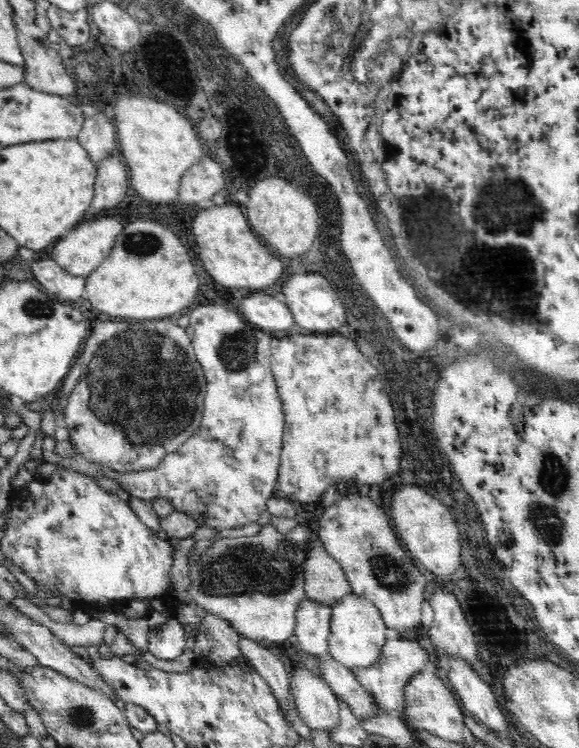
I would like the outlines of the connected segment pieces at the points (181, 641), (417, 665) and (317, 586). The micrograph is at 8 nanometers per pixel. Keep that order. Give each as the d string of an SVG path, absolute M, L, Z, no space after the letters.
M170 616L156 632L150 632L149 652L156 658L164 660L178 658L182 656L184 646L187 645L189 644L183 625L176 617Z
M387 628L386 642L378 662L375 662L374 666L362 667L354 669L354 671L360 677L360 681L376 695L380 707L384 707L388 712L399 713L406 703L404 692L406 686L410 684L410 680L413 680L417 674L424 671L424 668L426 668L424 664L428 660L430 660L430 652L424 648L420 641L402 637L394 628Z
M316 537L303 563L303 574L306 593L318 602L335 605L341 598L352 593L343 568L328 556Z

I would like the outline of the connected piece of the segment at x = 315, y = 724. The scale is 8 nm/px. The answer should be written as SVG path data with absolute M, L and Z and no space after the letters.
M294 666L289 684L300 721L310 731L331 732L340 724L339 699L334 691L306 667Z

